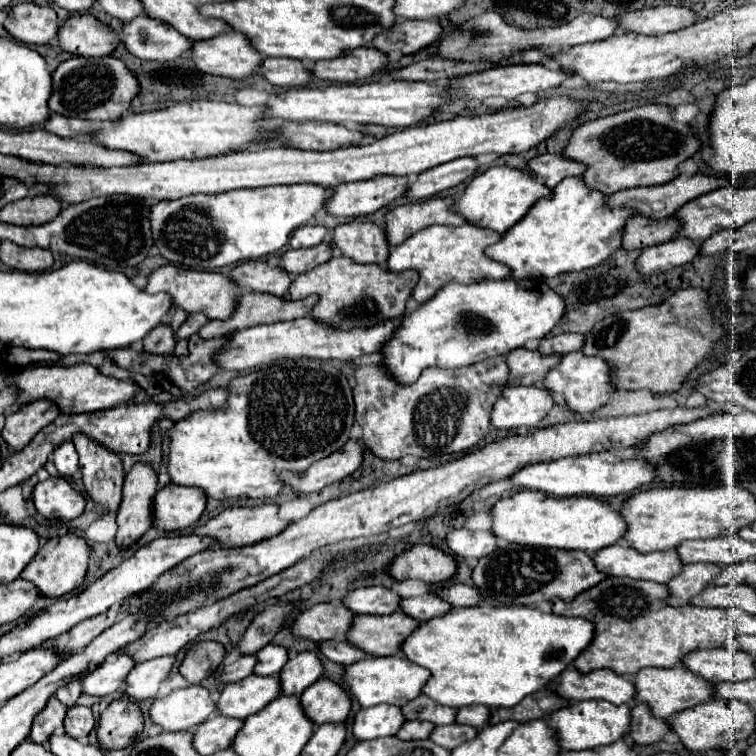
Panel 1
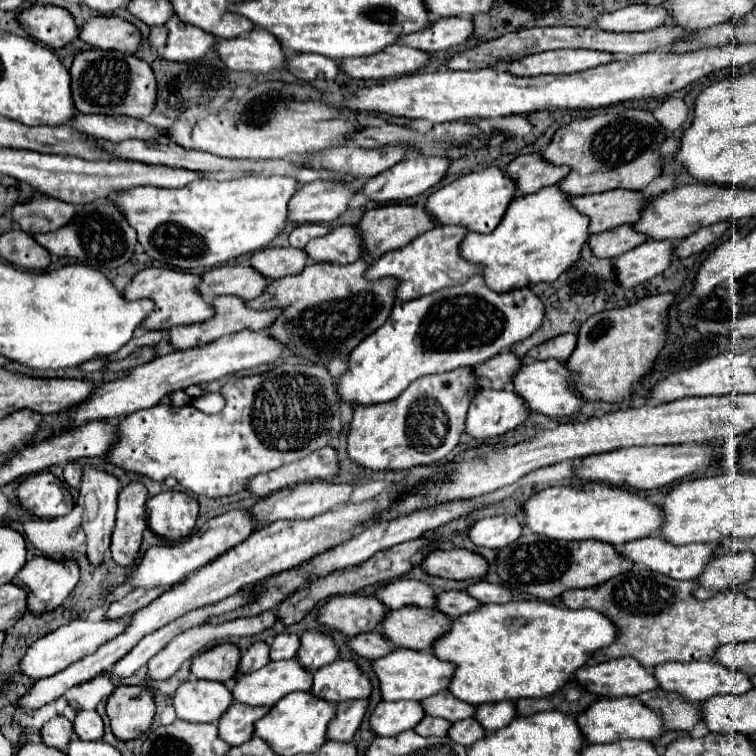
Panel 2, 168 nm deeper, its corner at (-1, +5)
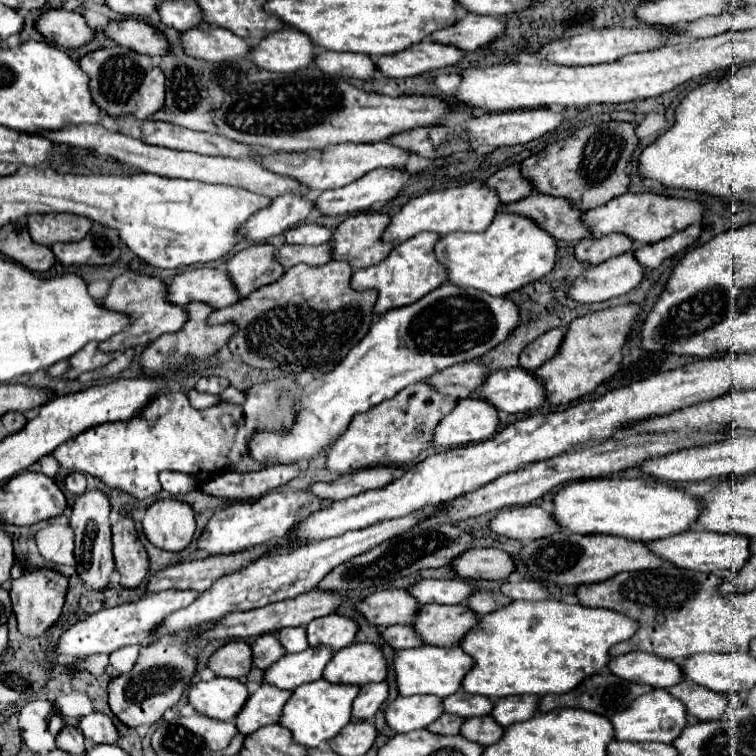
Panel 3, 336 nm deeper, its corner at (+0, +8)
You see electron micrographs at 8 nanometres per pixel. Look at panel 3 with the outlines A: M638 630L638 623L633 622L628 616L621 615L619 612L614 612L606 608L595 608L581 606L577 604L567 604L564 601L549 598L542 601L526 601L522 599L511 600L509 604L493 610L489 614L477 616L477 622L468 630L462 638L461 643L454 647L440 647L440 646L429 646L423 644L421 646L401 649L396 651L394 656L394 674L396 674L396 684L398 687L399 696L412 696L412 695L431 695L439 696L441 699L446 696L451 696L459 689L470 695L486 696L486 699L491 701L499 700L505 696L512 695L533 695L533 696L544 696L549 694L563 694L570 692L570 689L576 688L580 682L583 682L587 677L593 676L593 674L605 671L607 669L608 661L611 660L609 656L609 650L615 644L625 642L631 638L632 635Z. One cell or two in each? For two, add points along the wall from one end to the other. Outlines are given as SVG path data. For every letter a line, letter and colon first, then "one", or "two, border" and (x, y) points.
A: two, border (459, 645), (472, 660), (472, 665), (461, 680), (461, 688)

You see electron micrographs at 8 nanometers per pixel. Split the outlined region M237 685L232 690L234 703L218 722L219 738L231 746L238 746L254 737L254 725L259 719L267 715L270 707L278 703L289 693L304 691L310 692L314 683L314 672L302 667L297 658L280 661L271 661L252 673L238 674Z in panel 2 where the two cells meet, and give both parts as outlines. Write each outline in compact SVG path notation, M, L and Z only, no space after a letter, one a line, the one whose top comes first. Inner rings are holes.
M297 658L280 661L271 661L252 673L238 674L237 685L232 690L234 702L245 703L248 706L273 706L289 693L304 691L310 692L314 683L314 672L302 667Z
M234 702L218 722L219 738L238 746L254 737L254 725L267 715L269 706L248 706Z

